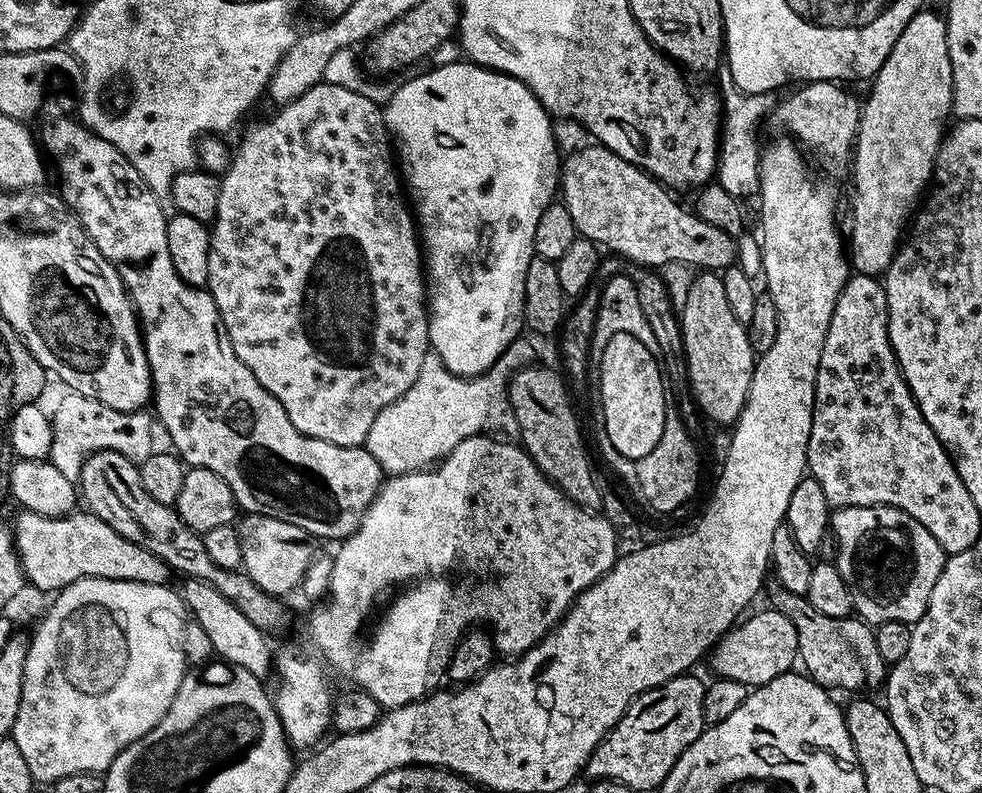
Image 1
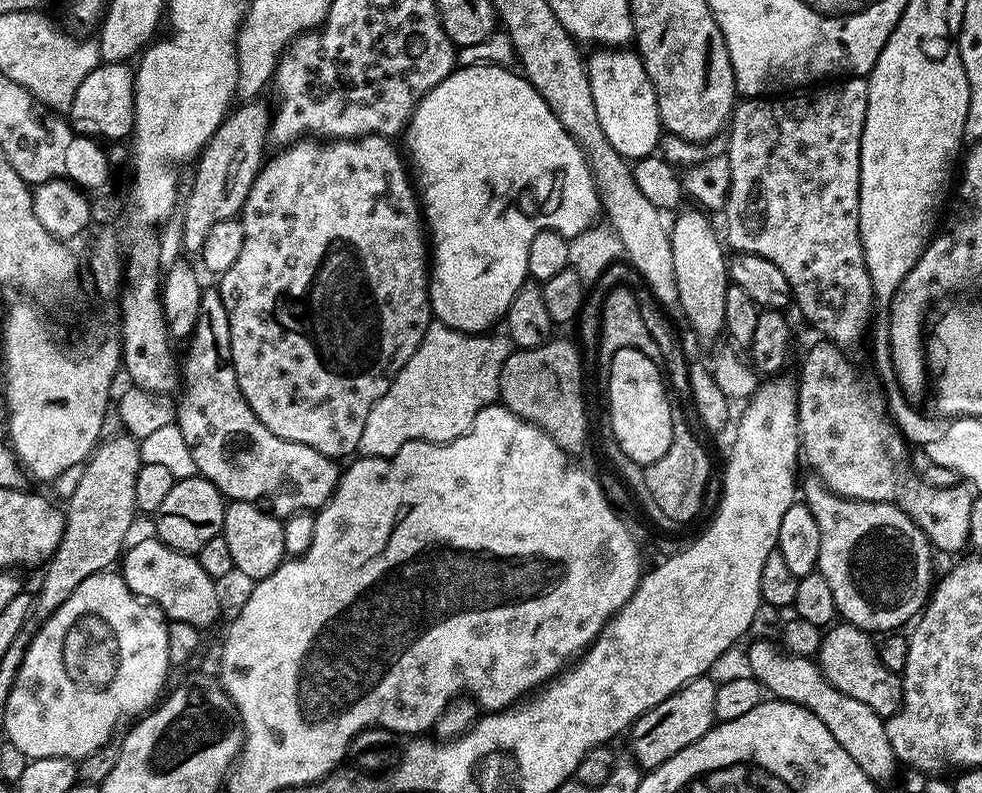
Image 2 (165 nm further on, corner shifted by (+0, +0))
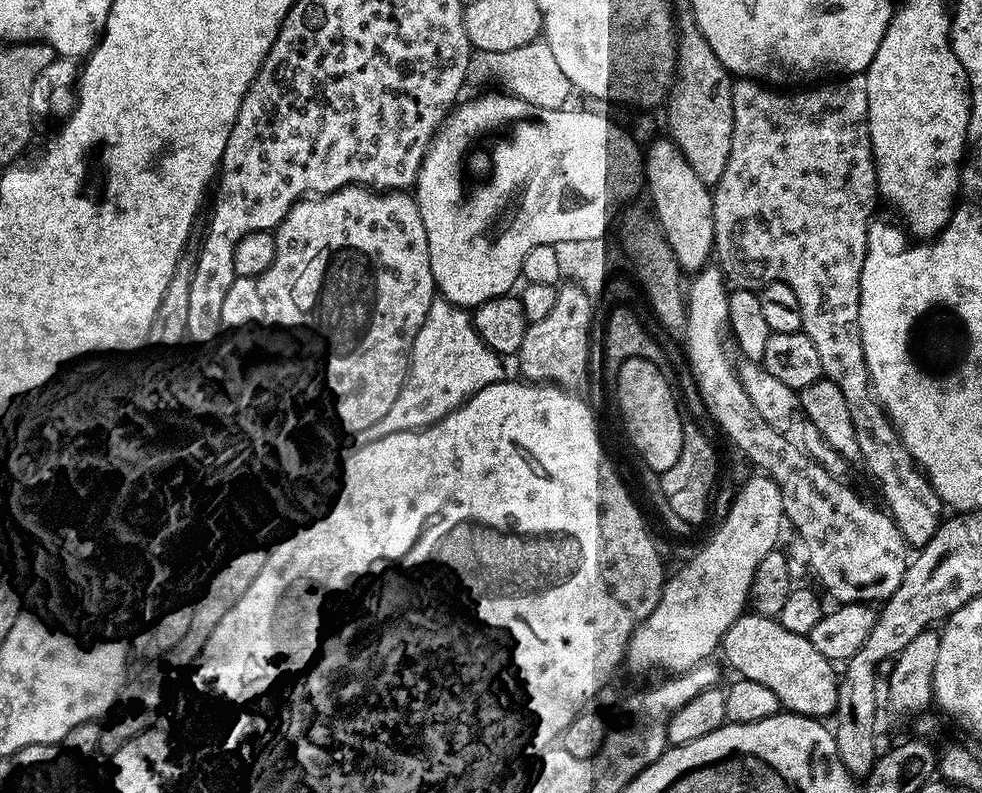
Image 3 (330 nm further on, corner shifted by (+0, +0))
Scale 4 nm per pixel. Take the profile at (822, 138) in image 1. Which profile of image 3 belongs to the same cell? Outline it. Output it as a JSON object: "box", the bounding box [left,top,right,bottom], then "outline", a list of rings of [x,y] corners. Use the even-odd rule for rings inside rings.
{"box":[712,74,946,550],"outline":[[[848,74],[843,78],[833,79],[831,82],[820,82],[817,88],[808,88],[805,92],[780,92],[784,90],[777,90],[772,86],[765,86],[759,80],[751,78],[736,78],[732,82],[732,101],[734,102],[734,126],[732,127],[732,145],[730,146],[730,162],[726,162],[726,170],[722,170],[722,178],[716,185],[712,193],[712,209],[714,210],[714,242],[716,247],[714,249],[714,260],[721,272],[735,287],[750,288],[753,290],[759,289],[761,285],[769,280],[777,280],[786,286],[790,286],[790,290],[794,290],[794,295],[798,298],[798,310],[802,310],[802,331],[806,334],[806,338],[810,338],[810,342],[814,342],[814,350],[818,350],[818,362],[822,362],[822,376],[823,379],[834,382],[834,386],[838,386],[838,390],[842,390],[842,398],[846,398],[846,410],[850,410],[850,422],[854,422],[854,434],[858,438],[858,450],[860,451],[860,460],[863,463],[868,463],[868,468],[872,471],[874,479],[880,483],[880,492],[884,495],[884,500],[887,511],[890,513],[893,522],[898,526],[898,530],[904,536],[904,542],[909,547],[919,550],[924,548],[926,542],[930,542],[930,538],[934,538],[934,534],[940,528],[942,517],[945,515],[946,508],[940,499],[940,495],[934,490],[932,483],[929,482],[928,477],[924,475],[923,471],[918,467],[915,460],[913,460],[910,453],[906,450],[906,446],[902,442],[902,438],[896,433],[896,428],[892,424],[892,420],[884,412],[884,407],[880,405],[877,400],[875,392],[872,391],[872,379],[870,378],[870,370],[866,366],[866,354],[862,350],[862,334],[860,333],[860,323],[858,322],[858,306],[860,305],[860,279],[862,278],[862,262],[866,258],[866,246],[868,245],[868,225],[870,223],[870,215],[868,216],[868,207],[872,204],[872,199],[877,199],[878,193],[876,191],[876,167],[874,166],[874,158],[872,157],[872,147],[870,146],[870,130],[868,129],[868,99],[866,98],[866,78],[863,74]]]}

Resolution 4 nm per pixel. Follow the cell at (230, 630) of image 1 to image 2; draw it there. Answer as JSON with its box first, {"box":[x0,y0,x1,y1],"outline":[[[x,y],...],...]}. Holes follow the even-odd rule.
{"box":[118,538,220,630],"outline":[[[149,538],[137,544],[129,543],[118,572],[136,596],[157,604],[169,621],[190,622],[190,626],[207,630],[220,616],[217,581],[212,580],[206,570],[202,570],[195,555],[174,550],[161,540]]]}

